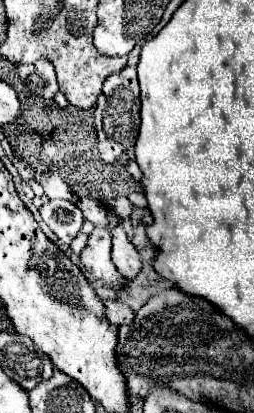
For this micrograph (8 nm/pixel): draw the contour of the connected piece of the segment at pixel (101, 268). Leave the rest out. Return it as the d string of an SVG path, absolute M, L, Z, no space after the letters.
M108 211L106 225L94 227L94 231L88 237L88 243L84 251L80 253L80 261L86 271L90 271L98 281L102 281L108 289L114 293L120 293L126 287L126 279L120 275L116 265L112 263L112 231L114 227L122 225L122 217L118 217L114 211Z

